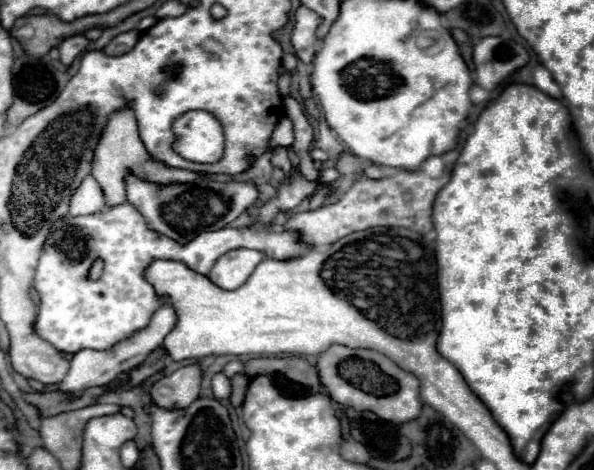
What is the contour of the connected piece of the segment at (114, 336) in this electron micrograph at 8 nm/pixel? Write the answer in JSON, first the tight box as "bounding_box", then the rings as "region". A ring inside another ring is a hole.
{"bounding_box":[32,204,308,352],"region":[[[130,204],[104,208],[88,216],[64,216],[54,226],[44,242],[32,288],[38,294],[38,316],[34,322],[36,334],[62,352],[80,350],[110,350],[122,340],[128,340],[134,332],[148,326],[152,314],[168,302],[154,286],[144,278],[146,268],[154,260],[178,260],[198,274],[208,274],[214,266],[214,258],[234,250],[238,246],[250,246],[254,250],[266,250],[272,258],[296,258],[304,254],[308,246],[298,246],[298,238],[282,230],[250,230],[250,228],[222,228],[212,232],[200,232],[186,244],[178,244],[156,230],[150,230],[144,216]],[[96,260],[104,262],[102,276],[90,280],[88,272]]]}

